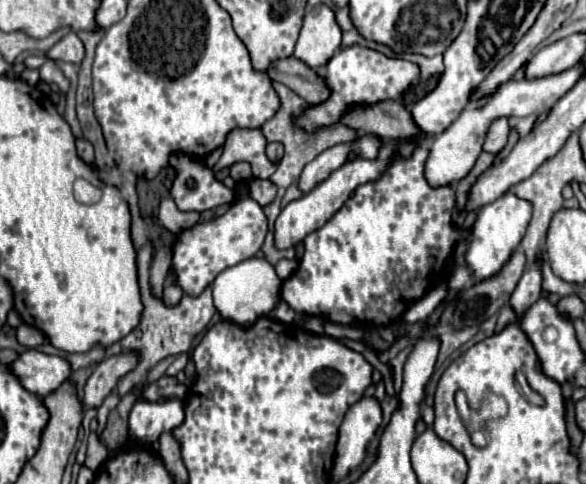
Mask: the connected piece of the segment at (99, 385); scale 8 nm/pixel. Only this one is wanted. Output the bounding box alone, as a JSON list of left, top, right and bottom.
[80,351,136,409]

